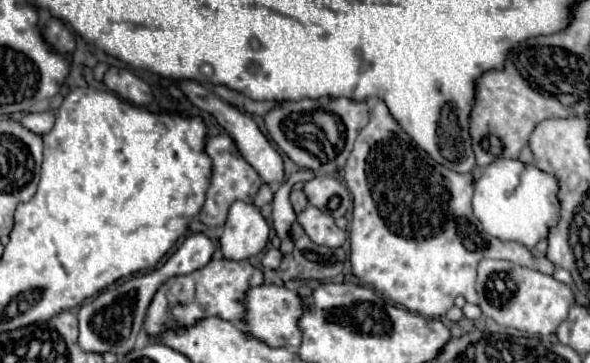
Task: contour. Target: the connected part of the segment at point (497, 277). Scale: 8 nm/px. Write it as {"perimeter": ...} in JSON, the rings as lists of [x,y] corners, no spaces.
{"perimeter":[[[485,258],[479,262],[477,294],[483,316],[493,318],[501,326],[517,328],[529,334],[553,334],[573,304],[573,294],[565,284],[557,282],[553,276],[507,260]]]}

